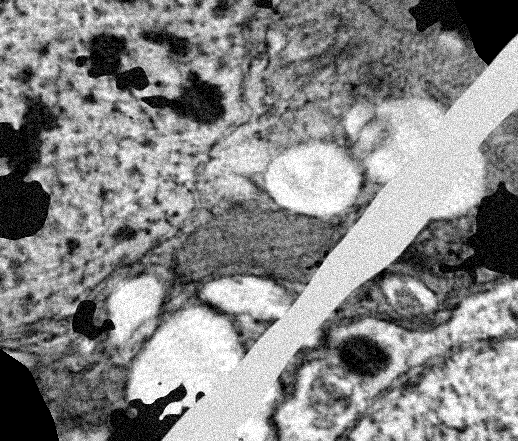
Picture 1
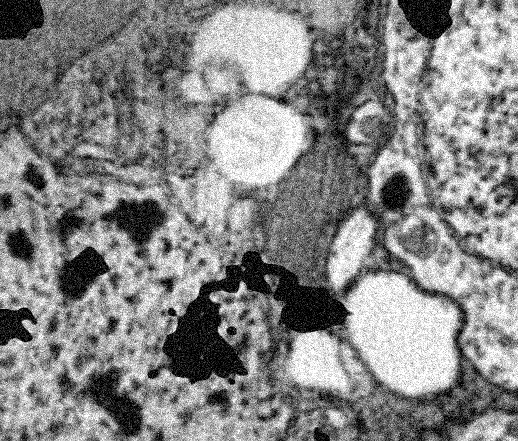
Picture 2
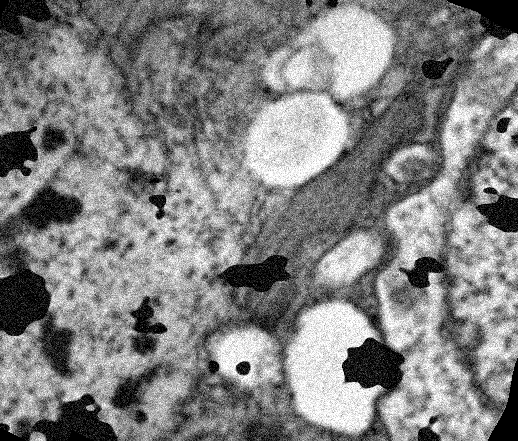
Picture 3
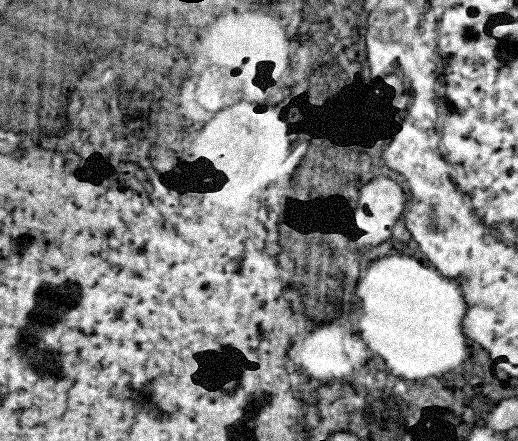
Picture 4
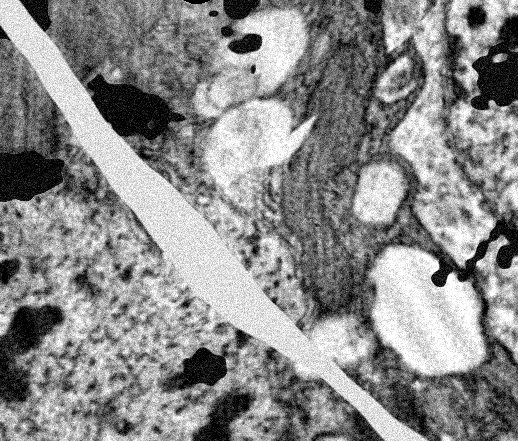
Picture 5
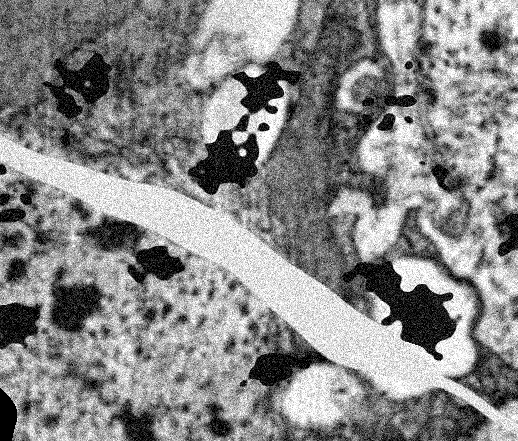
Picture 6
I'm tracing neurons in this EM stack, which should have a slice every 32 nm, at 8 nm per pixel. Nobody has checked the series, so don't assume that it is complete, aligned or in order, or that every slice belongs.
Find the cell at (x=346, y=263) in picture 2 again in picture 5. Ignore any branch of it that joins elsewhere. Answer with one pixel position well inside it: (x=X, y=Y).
(x=383, y=183)

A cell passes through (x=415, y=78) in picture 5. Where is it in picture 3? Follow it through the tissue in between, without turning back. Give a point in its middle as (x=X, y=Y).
(x=415, y=163)

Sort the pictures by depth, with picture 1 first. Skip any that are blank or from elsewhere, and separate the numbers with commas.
1, 2, 6, 3, 4, 5

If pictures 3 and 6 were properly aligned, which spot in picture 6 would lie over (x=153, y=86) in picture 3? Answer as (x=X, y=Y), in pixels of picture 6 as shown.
(x=96, y=119)

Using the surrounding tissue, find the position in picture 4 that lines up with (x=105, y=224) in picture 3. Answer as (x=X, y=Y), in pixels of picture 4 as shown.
(x=108, y=292)

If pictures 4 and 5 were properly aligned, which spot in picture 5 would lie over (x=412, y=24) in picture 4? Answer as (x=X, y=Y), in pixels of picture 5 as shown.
(x=422, y=6)

